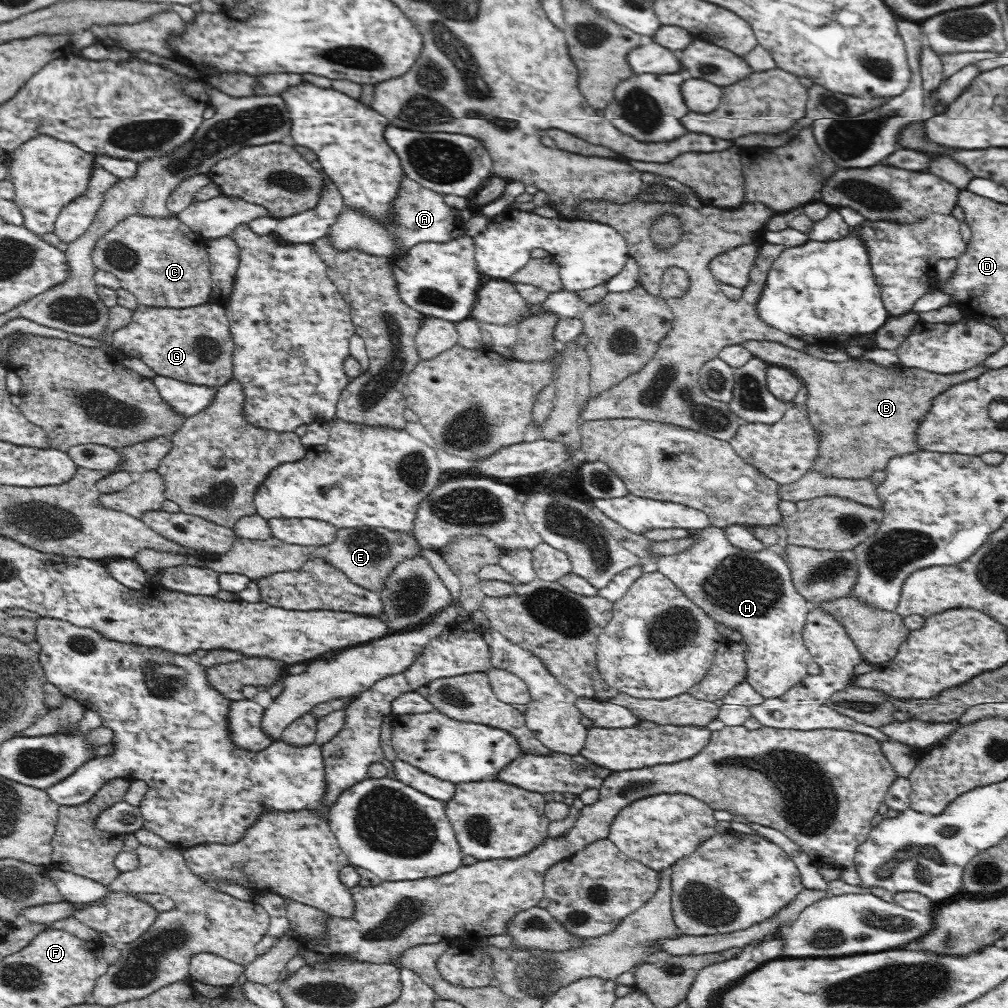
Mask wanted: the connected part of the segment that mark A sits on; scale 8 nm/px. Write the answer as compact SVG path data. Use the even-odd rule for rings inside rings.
M411 178L402 180L400 192L393 205L394 218L388 224L376 223L371 216L346 207L329 230L327 237L330 245L342 252L360 250L372 256L391 258L397 250L406 251L420 242L446 243L464 235L463 228L459 225L460 212L446 204L444 195L422 186Z

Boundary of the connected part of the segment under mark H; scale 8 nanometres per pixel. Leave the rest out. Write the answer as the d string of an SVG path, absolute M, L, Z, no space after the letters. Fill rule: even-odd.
M708 526L692 533L693 544L684 551L674 551L672 555L658 558L656 570L667 576L696 606L706 611L711 619L724 624L730 630L736 630L742 636L746 646L745 680L754 688L762 699L781 698L788 690L801 684L808 674L806 667L813 662L813 655L804 644L804 625L808 622L807 614L811 605L793 585L788 563L777 549L765 547L760 552L750 552L732 546L723 529Z

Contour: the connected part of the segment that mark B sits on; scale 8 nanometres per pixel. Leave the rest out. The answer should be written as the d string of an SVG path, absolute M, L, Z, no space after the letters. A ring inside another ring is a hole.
M747 341L744 342L742 347L746 348L753 357L756 357L769 365L778 365L780 367L788 368L801 382L802 385L806 387L807 392L807 401L805 404L805 408L807 409L807 415L810 421L810 424L813 426L813 429L817 434L817 455L813 458L811 462L810 470L815 470L819 472L822 476L829 476L830 478L850 478L850 480L872 480L872 474L876 472L876 470L886 470L886 466L888 462L890 462L891 458L894 458L898 455L906 455L908 453L912 453L919 448L916 444L916 432L914 432L914 428L919 425L919 421L924 419L924 416L928 414L929 408L931 407L932 400L936 398L937 395L942 394L945 390L948 390L951 386L966 382L968 380L972 380L973 378L979 377L983 372L986 372L987 369L984 366L974 367L964 372L952 373L952 374L938 374L933 373L921 368L910 368L905 367L902 364L896 364L889 367L886 365L880 365L878 363L874 363L872 361L868 361L868 359L860 359L860 358L852 358L850 361L846 362L832 362L828 360L824 360L820 357L816 357L810 353L804 353L803 351L794 350L794 348L786 347L784 344L780 342L770 342L770 341Z

